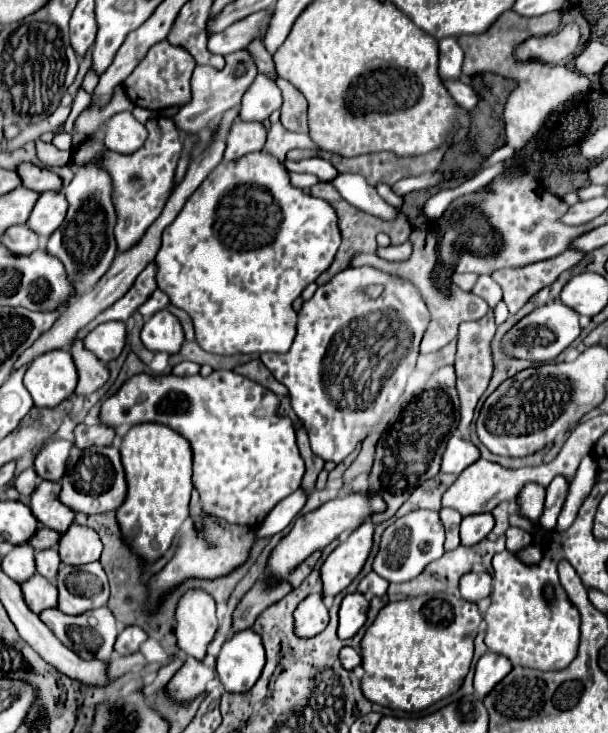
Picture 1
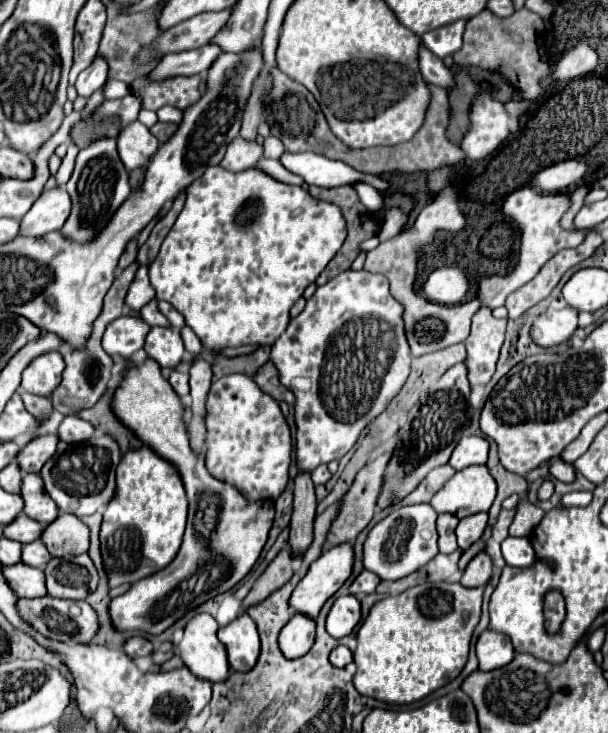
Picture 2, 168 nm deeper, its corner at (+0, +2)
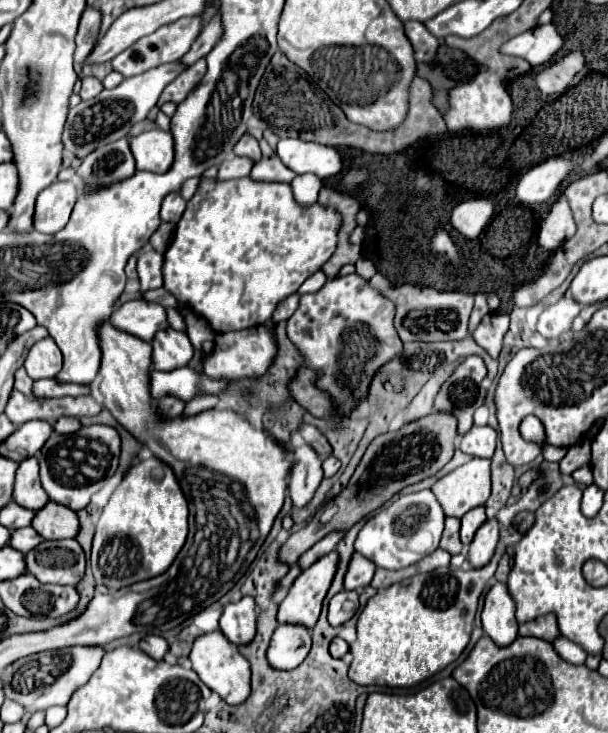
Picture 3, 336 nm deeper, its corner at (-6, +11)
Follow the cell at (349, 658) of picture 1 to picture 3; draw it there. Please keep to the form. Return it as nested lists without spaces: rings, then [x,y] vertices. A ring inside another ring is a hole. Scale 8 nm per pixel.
[[[335,637],[333,641],[331,641],[331,647],[329,647],[329,651],[331,651],[331,655],[333,657],[337,657],[337,659],[341,659],[347,651],[349,651],[349,645],[347,645],[347,641],[345,639],[341,639],[341,637]]]

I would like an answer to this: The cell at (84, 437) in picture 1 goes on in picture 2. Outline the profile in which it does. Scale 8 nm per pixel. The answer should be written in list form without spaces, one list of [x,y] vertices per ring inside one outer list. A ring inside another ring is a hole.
[[[65,416],[65,420],[59,426],[59,440],[63,442],[81,442],[85,438],[93,436],[93,426],[81,418],[75,416]]]

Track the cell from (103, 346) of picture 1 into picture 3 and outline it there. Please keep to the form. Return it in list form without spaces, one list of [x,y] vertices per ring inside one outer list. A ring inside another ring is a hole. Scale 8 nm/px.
[[[145,299],[123,303],[109,319],[109,323],[133,337],[143,341],[151,341],[159,329],[169,327],[165,317],[165,307],[157,303],[149,303]]]

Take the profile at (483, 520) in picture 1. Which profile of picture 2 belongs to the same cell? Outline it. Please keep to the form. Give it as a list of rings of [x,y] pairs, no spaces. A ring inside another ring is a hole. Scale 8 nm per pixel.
[[[479,512],[479,514],[473,514],[473,516],[459,520],[459,526],[457,526],[459,548],[467,550],[473,542],[477,542],[483,536],[485,526],[487,526],[487,514],[485,512]]]

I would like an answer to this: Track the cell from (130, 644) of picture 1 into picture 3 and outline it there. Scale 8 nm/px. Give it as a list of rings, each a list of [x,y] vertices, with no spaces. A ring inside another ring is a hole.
[[[147,635],[147,637],[143,637],[143,639],[139,641],[139,647],[141,647],[147,655],[151,655],[153,659],[163,659],[163,655],[165,655],[167,649],[169,649],[167,641],[165,641],[163,637],[159,637],[159,635]]]

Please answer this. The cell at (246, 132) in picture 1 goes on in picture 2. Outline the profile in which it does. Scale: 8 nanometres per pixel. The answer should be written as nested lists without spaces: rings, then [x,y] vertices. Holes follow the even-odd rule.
[[[235,138],[227,148],[227,154],[219,166],[229,172],[243,172],[253,168],[261,156],[263,148],[257,142],[245,142],[243,138]]]

